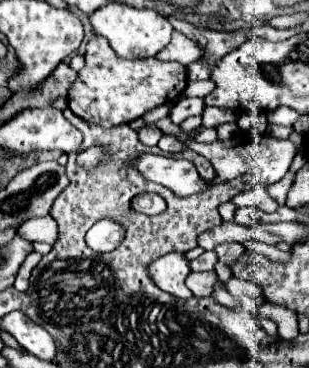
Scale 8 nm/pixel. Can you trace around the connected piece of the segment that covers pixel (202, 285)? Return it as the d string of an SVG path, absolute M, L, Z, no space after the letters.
M191 272L187 276L187 286L197 298L207 298L213 294L213 286L217 282L215 272Z

